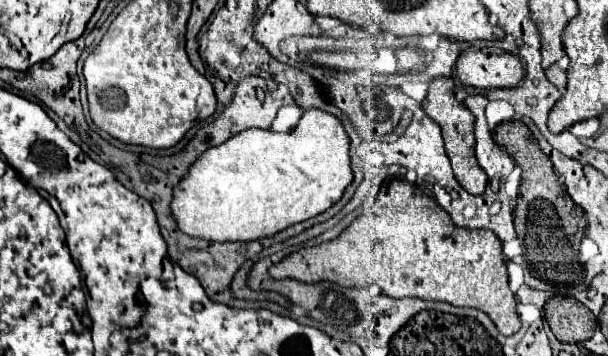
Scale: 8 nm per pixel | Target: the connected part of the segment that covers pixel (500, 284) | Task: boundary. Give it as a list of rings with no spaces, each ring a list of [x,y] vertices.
[[[387,177],[381,185],[377,201],[363,215],[359,215],[337,239],[291,253],[281,263],[271,267],[271,277],[289,277],[303,283],[331,281],[343,287],[367,287],[375,283],[389,297],[419,297],[431,301],[447,301],[457,307],[481,309],[493,319],[493,323],[503,335],[513,335],[521,327],[521,319],[517,315],[517,301],[509,289],[507,261],[499,237],[491,231],[471,231],[455,227],[447,211],[443,211],[443,207],[439,207],[433,197],[425,195],[417,185],[409,183],[405,177]]]

